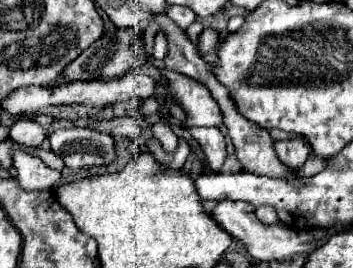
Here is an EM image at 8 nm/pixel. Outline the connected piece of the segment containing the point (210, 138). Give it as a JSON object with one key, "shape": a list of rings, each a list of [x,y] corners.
{"shape":[[[200,127],[200,129],[188,129],[188,133],[192,135],[192,139],[196,139],[206,157],[208,157],[208,165],[210,169],[216,173],[220,171],[224,159],[226,159],[226,139],[222,135],[222,131],[216,129],[208,129],[208,127]]]}

